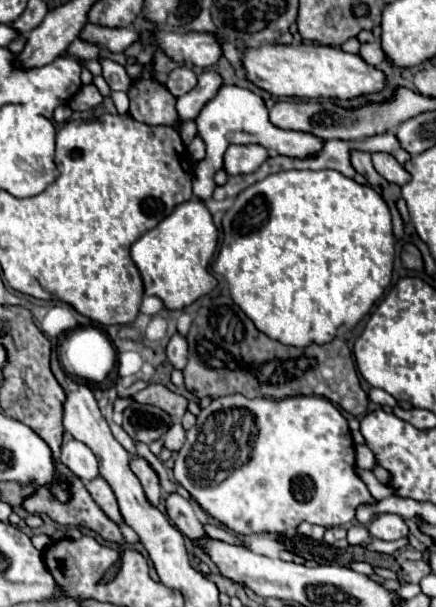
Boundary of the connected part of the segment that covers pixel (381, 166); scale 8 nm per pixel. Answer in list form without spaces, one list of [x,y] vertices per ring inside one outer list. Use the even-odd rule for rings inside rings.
[[[374,152],[372,154],[372,164],[376,172],[386,178],[388,182],[394,182],[398,186],[404,186],[410,180],[410,174],[404,170],[404,166],[398,164],[398,160],[386,152]]]

